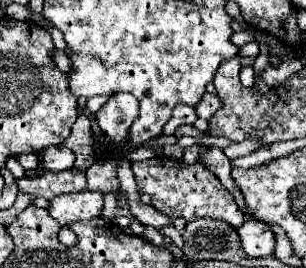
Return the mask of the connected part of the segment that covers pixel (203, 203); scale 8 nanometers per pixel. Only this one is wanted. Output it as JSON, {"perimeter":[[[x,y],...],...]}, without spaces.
{"perimeter":[[[152,157],[148,161],[133,162],[132,171],[134,173],[138,191],[148,193],[152,197],[152,205],[160,211],[166,213],[168,217],[178,217],[182,215],[186,221],[194,221],[198,217],[216,217],[228,221],[234,229],[238,229],[244,221],[244,213],[238,209],[234,195],[222,187],[218,177],[206,165],[200,161],[186,165],[182,161],[172,161],[170,157]]]}

